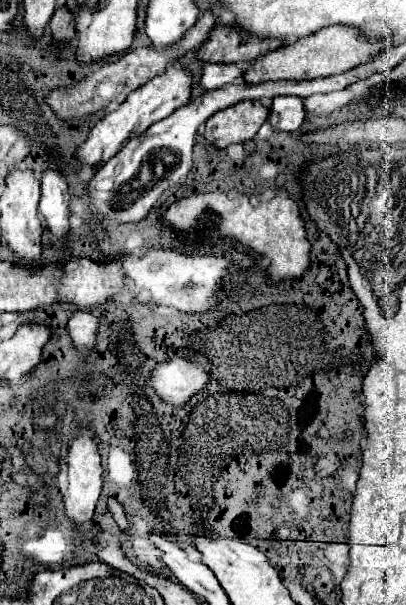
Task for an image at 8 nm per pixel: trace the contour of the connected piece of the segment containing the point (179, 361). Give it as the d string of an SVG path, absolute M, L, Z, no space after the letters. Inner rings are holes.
M171 358L157 364L149 374L155 394L171 406L187 404L209 382L209 372L187 358Z

